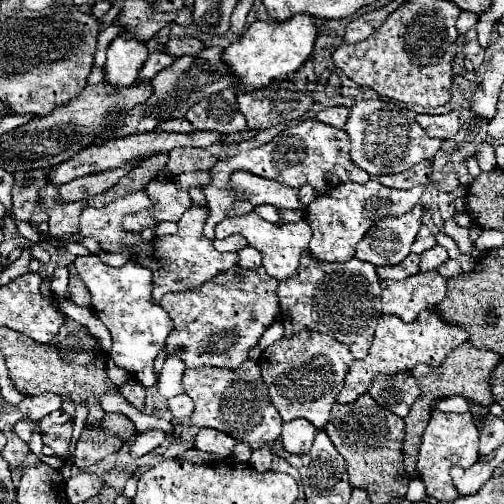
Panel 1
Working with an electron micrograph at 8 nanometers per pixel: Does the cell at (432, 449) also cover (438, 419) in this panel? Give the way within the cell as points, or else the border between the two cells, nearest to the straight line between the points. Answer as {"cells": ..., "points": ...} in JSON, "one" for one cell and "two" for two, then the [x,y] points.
{"cells":"one","points":[[442,446]]}

